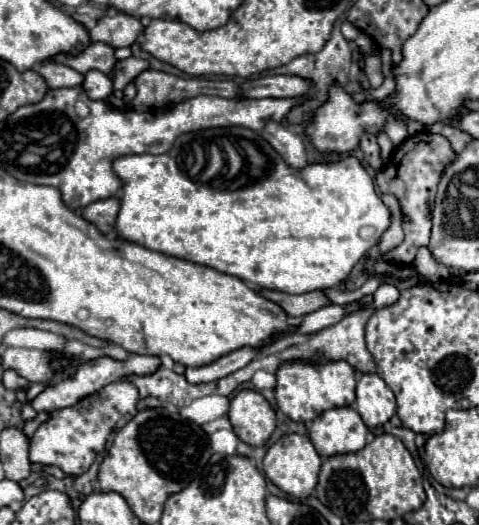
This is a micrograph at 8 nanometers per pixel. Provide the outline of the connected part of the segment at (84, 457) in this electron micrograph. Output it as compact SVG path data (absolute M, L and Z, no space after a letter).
M117 380L117 382L103 386L97 394L91 394L91 396L79 400L75 406L69 406L63 410L53 410L49 414L51 418L37 428L35 438L31 440L31 462L59 466L69 476L81 476L95 462L97 454L105 448L109 434L117 432L121 426L125 426L137 414L137 408L135 408L137 402L139 402L139 392L135 390L135 386L129 380Z

